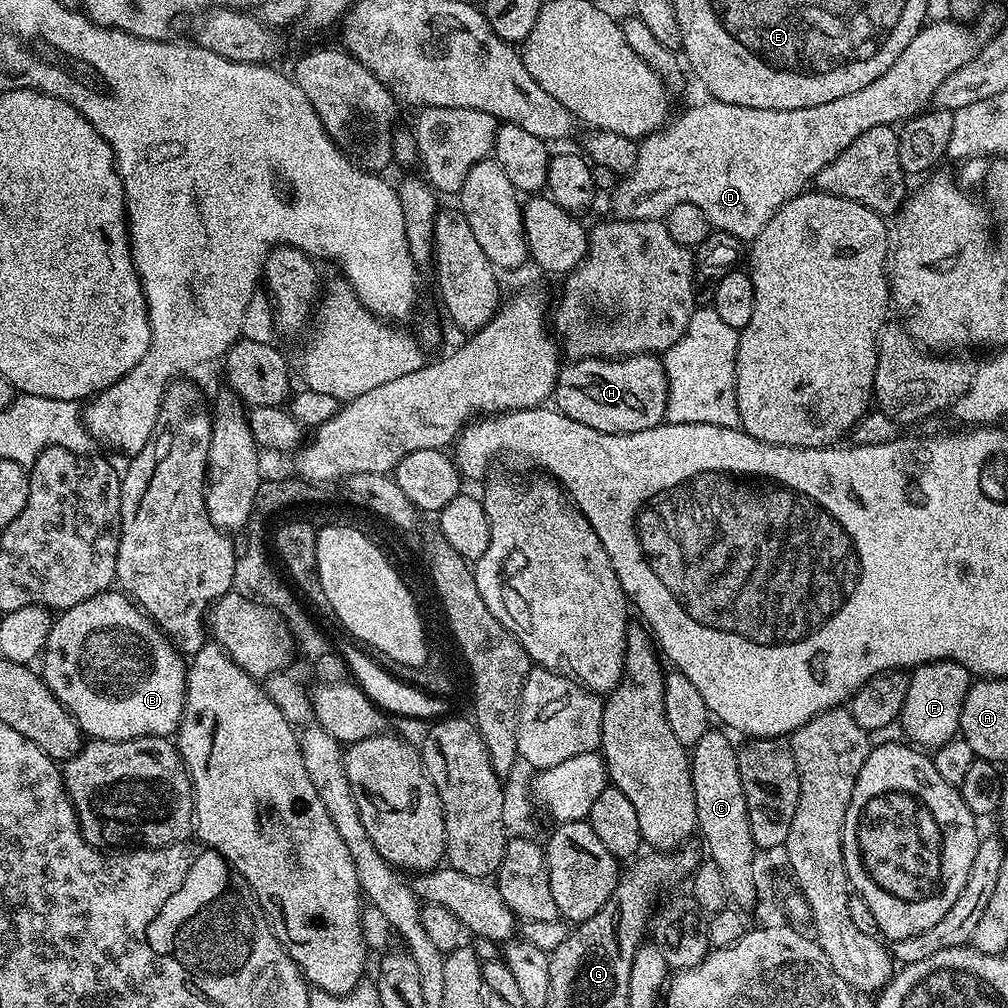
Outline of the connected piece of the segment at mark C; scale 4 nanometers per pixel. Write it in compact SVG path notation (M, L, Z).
M709 727L702 738L690 749L690 763L692 765L692 781L694 782L694 806L696 807L696 826L699 835L704 835L704 844L708 847L707 859L722 870L726 878L728 895L731 903L741 910L752 910L756 906L756 887L753 879L753 863L758 851L754 842L754 834L750 834L750 814L746 810L746 794L742 790L742 778L738 774L736 754L737 745L728 741L729 733L719 727Z

